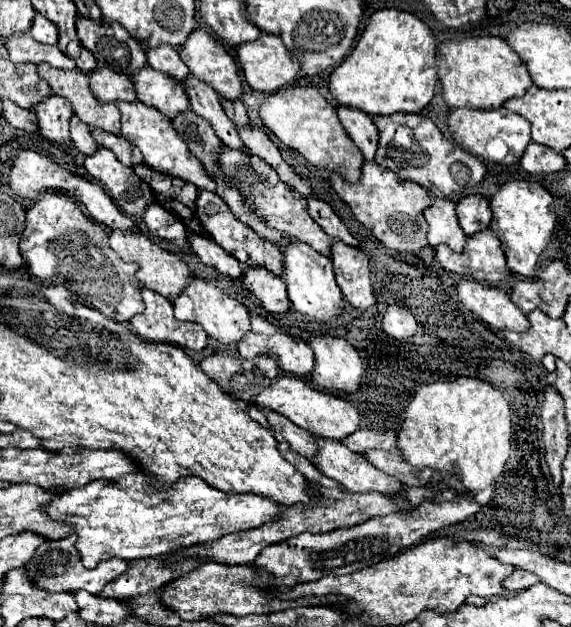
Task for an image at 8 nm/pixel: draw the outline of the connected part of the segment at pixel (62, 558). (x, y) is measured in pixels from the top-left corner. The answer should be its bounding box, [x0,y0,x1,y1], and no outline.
[24,535,128,595]

